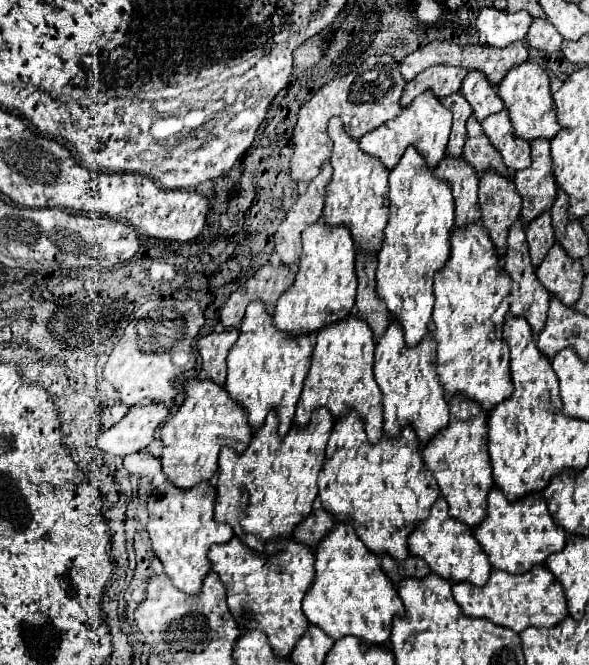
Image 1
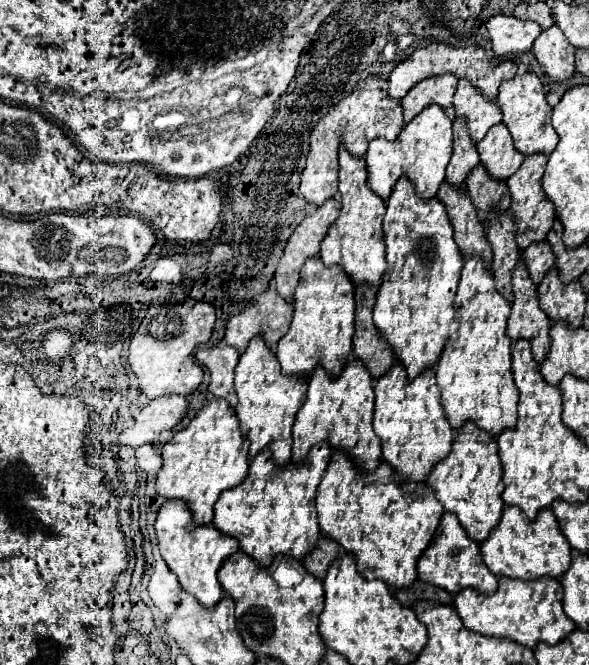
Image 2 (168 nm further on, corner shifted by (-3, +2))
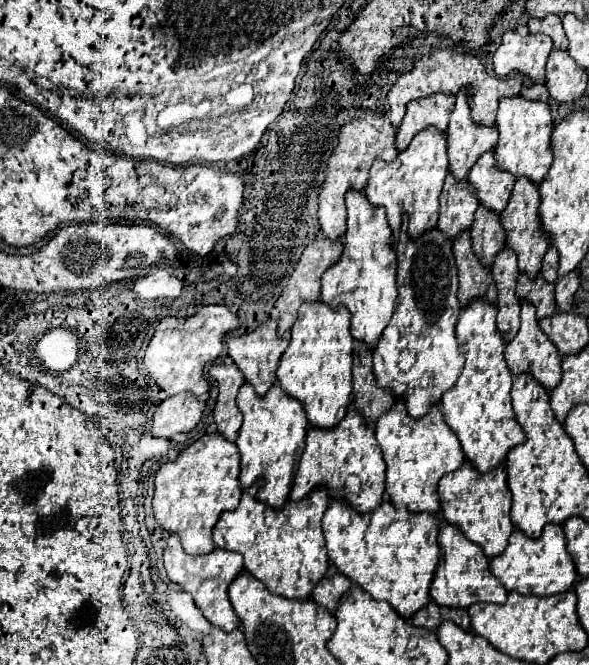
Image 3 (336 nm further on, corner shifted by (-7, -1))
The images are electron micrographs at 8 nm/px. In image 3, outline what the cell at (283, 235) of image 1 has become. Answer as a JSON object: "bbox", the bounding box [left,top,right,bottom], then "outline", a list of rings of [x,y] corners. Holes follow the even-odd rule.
{"bbox":[276,239,342,337],"outline":[[[328,239],[318,241],[318,245],[312,245],[312,247],[308,247],[308,251],[302,253],[302,257],[300,257],[300,261],[298,261],[298,265],[296,265],[292,277],[290,277],[288,287],[284,289],[284,293],[282,293],[280,299],[276,301],[276,309],[278,309],[278,313],[280,313],[278,333],[280,333],[282,337],[286,337],[286,335],[290,333],[294,321],[298,319],[298,309],[300,309],[300,305],[302,305],[302,303],[316,301],[316,299],[320,297],[320,279],[322,279],[322,273],[324,273],[328,267],[332,267],[334,263],[338,263],[340,255],[342,255],[342,243],[340,243],[340,241],[332,243],[332,241],[328,241]]]}

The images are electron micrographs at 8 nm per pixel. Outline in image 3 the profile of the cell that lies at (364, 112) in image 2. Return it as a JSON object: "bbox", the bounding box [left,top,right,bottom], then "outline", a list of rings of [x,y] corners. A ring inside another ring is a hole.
{"bbox":[318,111,398,241],"outline":[[[364,111],[358,119],[354,119],[350,125],[340,129],[338,145],[336,145],[332,157],[328,159],[326,183],[320,193],[320,211],[318,211],[322,233],[330,241],[340,241],[346,233],[346,227],[344,227],[344,213],[346,213],[344,195],[346,195],[346,191],[350,191],[350,189],[364,191],[364,187],[368,185],[368,179],[370,179],[370,167],[372,167],[374,159],[380,157],[382,161],[390,163],[396,159],[396,155],[398,155],[398,151],[394,147],[394,129],[390,127],[386,113],[378,115],[374,111]]]}

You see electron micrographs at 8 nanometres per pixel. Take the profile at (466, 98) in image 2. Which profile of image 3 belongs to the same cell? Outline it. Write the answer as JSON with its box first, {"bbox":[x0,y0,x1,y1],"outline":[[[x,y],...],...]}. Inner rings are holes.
{"bbox":[446,95,496,181],"outline":[[[468,95],[456,97],[456,107],[450,115],[450,125],[446,131],[450,173],[456,181],[466,179],[472,165],[480,155],[492,151],[496,145],[496,127],[476,127],[468,115]]]}

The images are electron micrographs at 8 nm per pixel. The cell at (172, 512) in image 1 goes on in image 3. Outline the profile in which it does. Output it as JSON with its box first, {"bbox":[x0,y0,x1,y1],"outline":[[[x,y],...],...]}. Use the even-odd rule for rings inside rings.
{"bbox":[164,535,244,631],"outline":[[[176,535],[168,537],[168,545],[164,549],[164,567],[166,573],[170,577],[172,583],[180,585],[182,591],[190,593],[196,607],[202,611],[202,615],[214,625],[220,627],[222,631],[234,631],[236,627],[240,627],[240,619],[228,599],[228,587],[232,583],[232,579],[236,579],[244,569],[242,557],[238,553],[230,553],[224,549],[214,549],[208,555],[200,555],[200,557],[192,557],[188,555],[182,545],[180,539],[176,539]]]}

